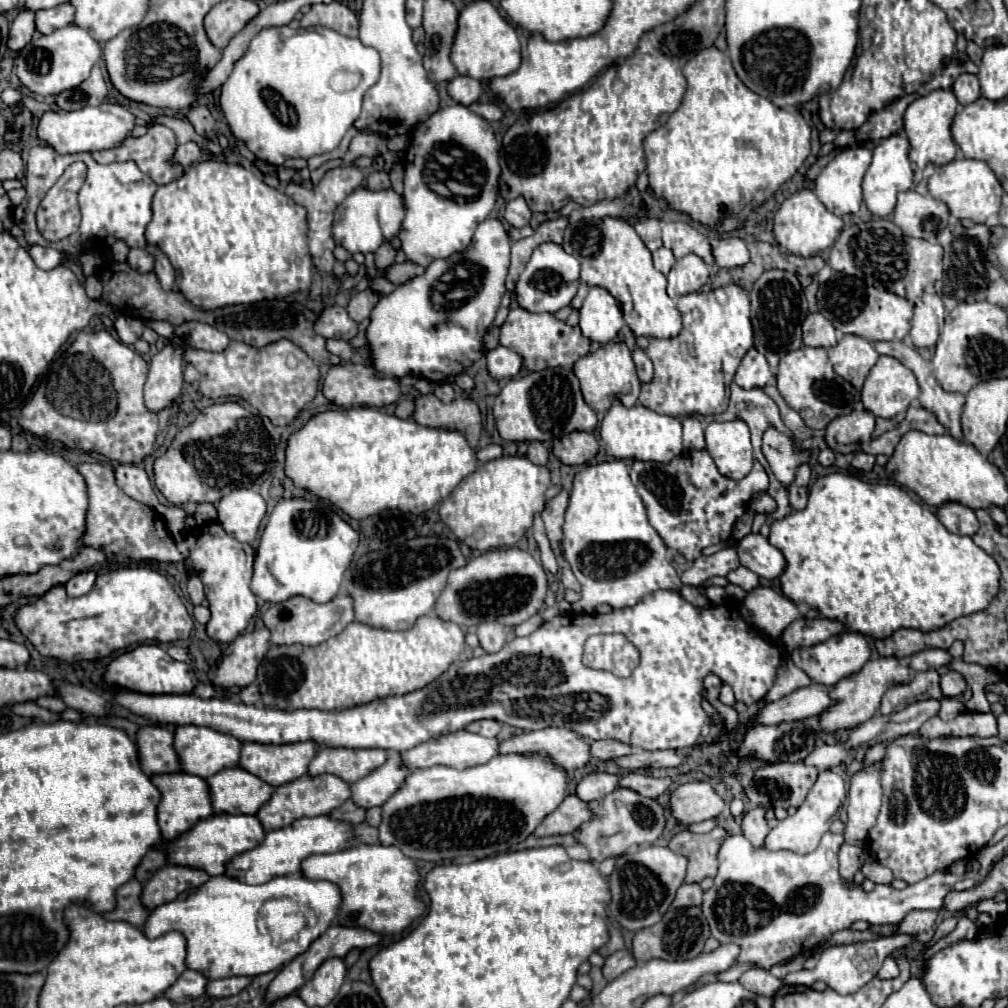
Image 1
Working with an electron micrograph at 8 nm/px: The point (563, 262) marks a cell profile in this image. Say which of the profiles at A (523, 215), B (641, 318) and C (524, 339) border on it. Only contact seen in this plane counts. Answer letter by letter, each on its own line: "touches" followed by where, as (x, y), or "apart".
A: apart
B: touches (571, 255)
C: touches (532, 311)

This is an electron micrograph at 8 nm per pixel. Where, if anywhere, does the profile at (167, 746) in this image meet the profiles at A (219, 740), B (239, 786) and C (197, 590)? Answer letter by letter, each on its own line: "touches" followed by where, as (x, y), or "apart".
A: touches (177, 752)
B: apart
C: apart

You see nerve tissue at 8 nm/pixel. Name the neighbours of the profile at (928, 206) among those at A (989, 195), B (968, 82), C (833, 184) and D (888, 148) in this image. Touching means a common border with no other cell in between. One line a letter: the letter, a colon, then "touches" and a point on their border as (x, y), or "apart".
A: touches (942, 202)
B: apart
C: apart
D: touches (896, 200)

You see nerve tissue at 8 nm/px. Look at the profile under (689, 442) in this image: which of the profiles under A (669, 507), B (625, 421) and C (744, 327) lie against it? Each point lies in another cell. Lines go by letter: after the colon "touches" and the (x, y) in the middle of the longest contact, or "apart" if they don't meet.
A: touches (693, 449)
B: touches (682, 435)
C: touches (692, 415)

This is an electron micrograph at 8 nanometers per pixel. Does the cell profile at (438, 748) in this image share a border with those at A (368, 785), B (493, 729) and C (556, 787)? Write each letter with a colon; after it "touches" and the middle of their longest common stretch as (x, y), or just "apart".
A: touches (405, 762)
B: touches (481, 734)
C: touches (456, 767)

